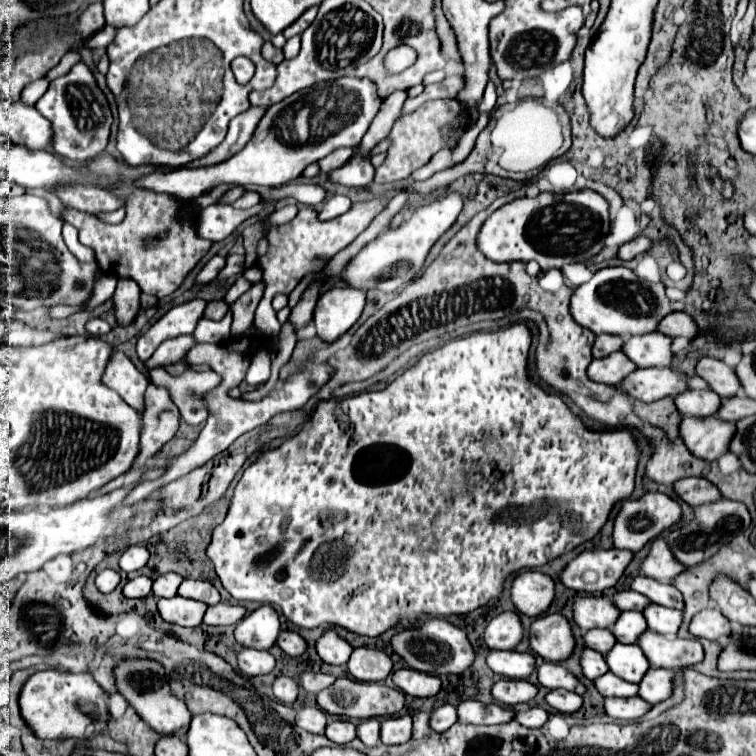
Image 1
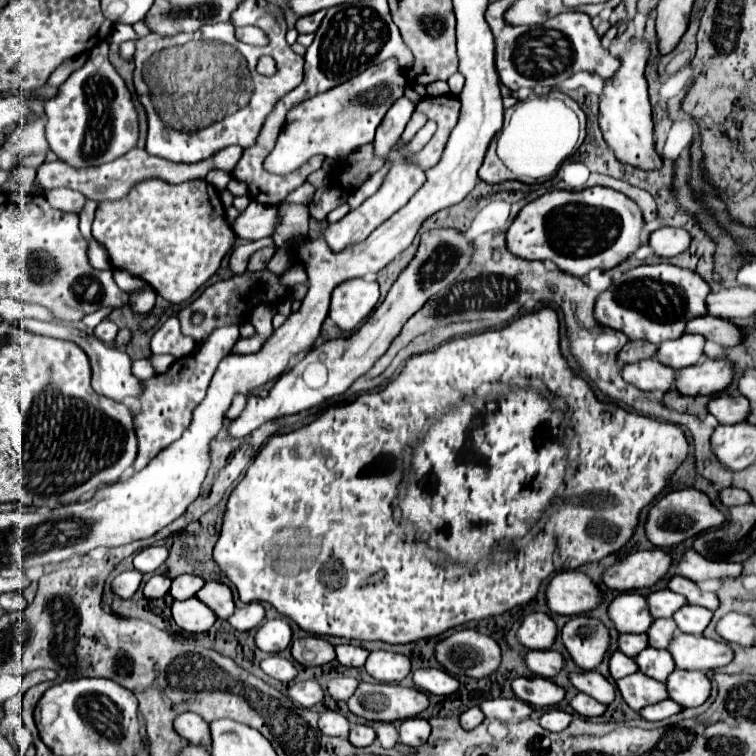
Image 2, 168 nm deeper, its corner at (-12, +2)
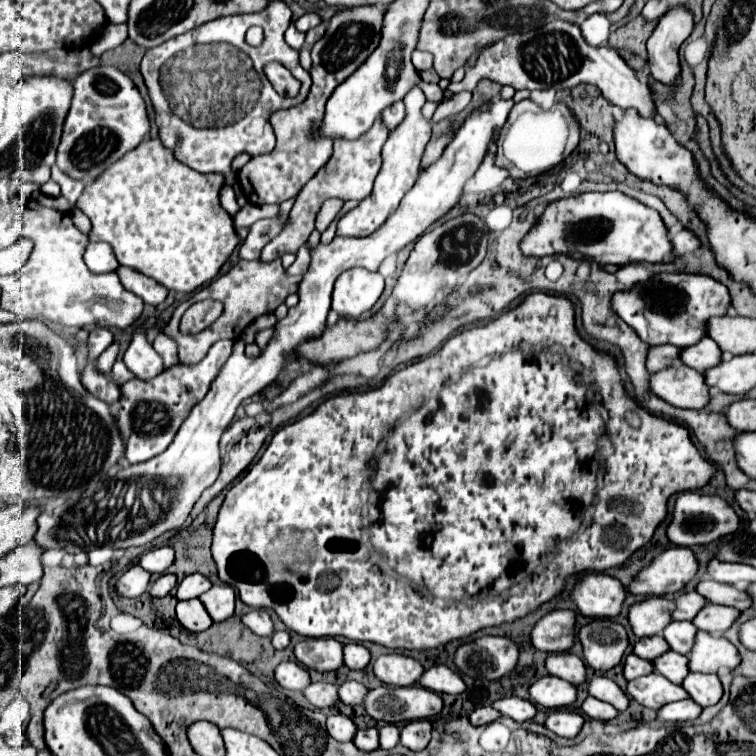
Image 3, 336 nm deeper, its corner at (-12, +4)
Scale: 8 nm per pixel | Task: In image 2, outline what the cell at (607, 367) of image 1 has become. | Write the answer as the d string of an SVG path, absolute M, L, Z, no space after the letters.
M644 358L634 364L622 364L620 374L626 382L634 384L640 390L650 390L650 392L656 388L668 392L672 390L672 382L674 382L674 370L662 366L654 358Z

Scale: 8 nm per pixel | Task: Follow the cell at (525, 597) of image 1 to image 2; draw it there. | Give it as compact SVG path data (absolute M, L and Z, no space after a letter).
M564 570L548 582L546 604L550 612L574 616L594 610L600 604L600 592L584 572Z

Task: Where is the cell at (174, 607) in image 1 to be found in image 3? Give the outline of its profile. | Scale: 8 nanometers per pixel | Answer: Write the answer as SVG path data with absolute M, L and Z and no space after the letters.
M198 598L178 602L176 616L178 616L180 624L190 632L202 632L202 630L210 628L210 624L212 624L212 618L208 616L206 608L202 606L202 602Z

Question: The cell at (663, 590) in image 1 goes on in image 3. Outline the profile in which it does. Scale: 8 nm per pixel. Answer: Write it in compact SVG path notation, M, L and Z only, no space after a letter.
M706 580L700 582L696 592L700 592L710 604L724 604L724 606L734 606L738 610L746 610L752 606L752 598L748 596L748 592L738 590L732 584L722 584L722 582L714 582L714 580Z

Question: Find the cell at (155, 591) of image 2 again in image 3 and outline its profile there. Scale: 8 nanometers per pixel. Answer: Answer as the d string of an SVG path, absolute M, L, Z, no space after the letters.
M162 574L158 580L154 580L148 588L148 592L156 598L162 598L162 596L168 596L174 588L176 588L176 576L174 574Z

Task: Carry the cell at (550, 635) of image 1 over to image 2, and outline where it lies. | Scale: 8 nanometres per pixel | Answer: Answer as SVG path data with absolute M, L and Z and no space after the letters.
M572 616L560 636L570 658L582 670L594 670L602 662L610 642L608 628L590 616Z

